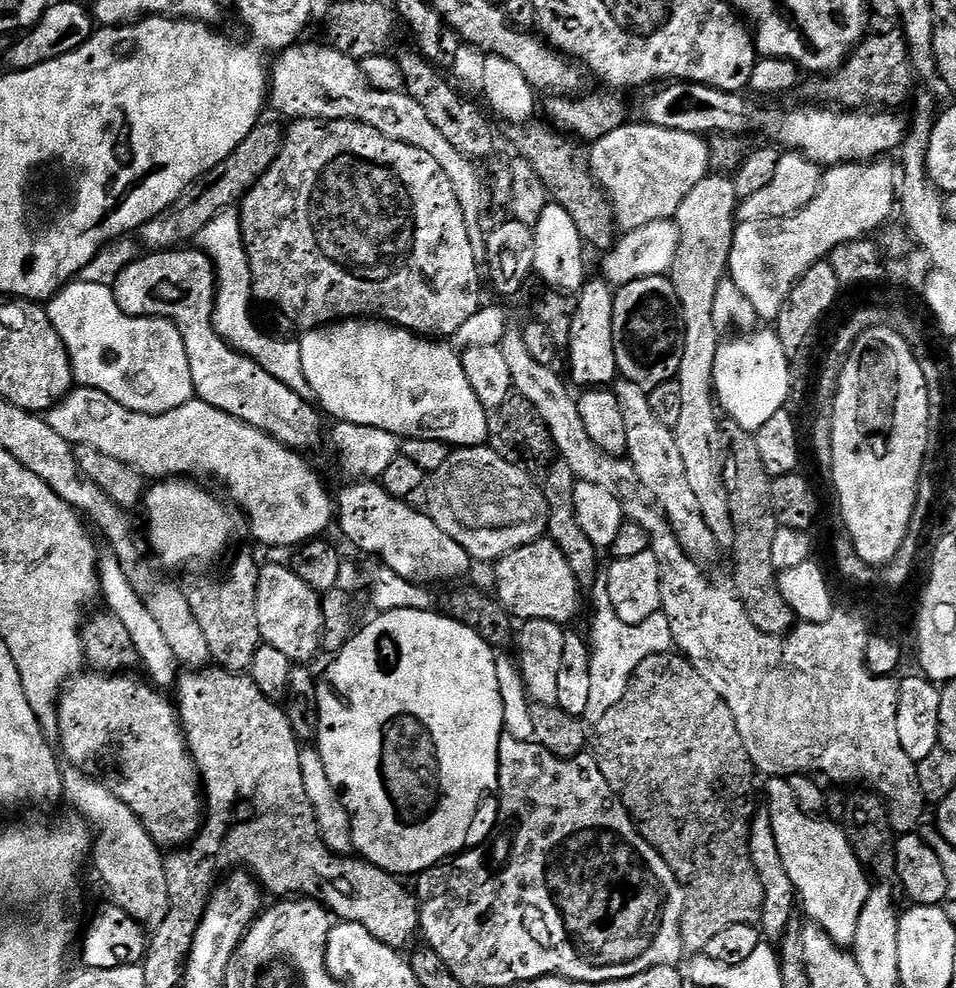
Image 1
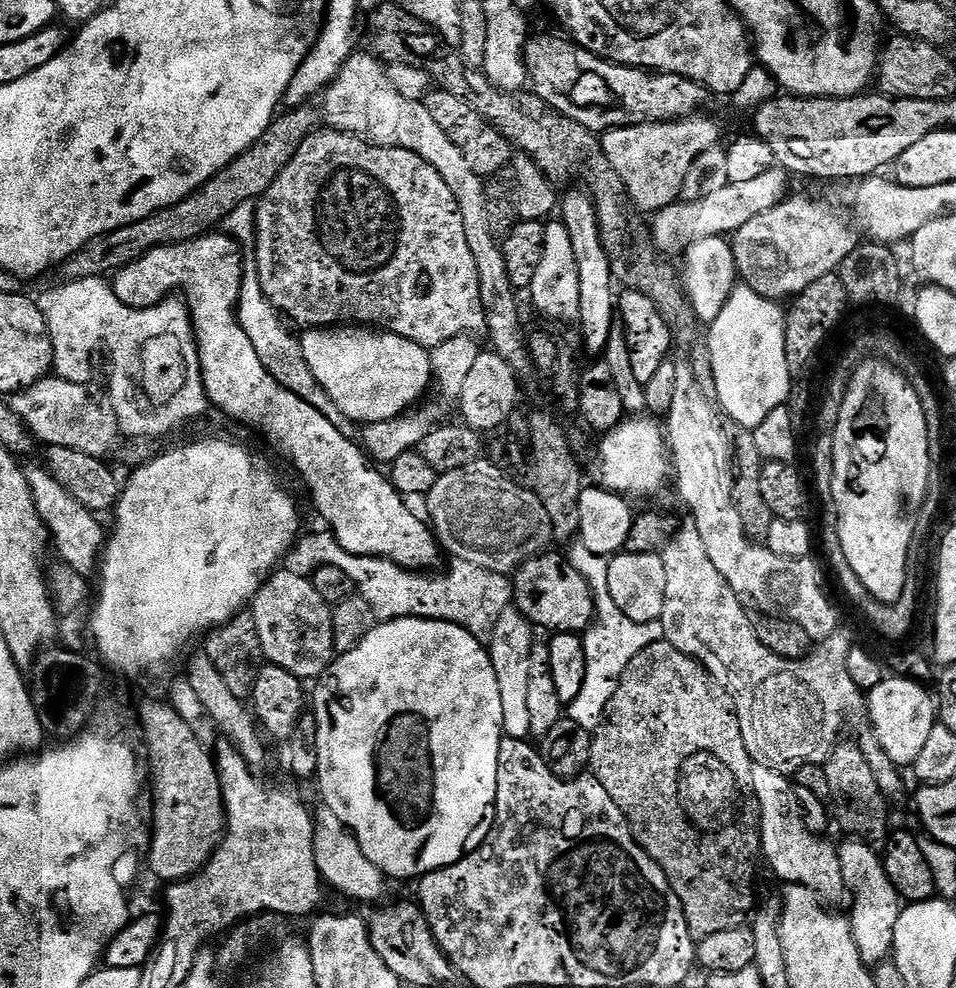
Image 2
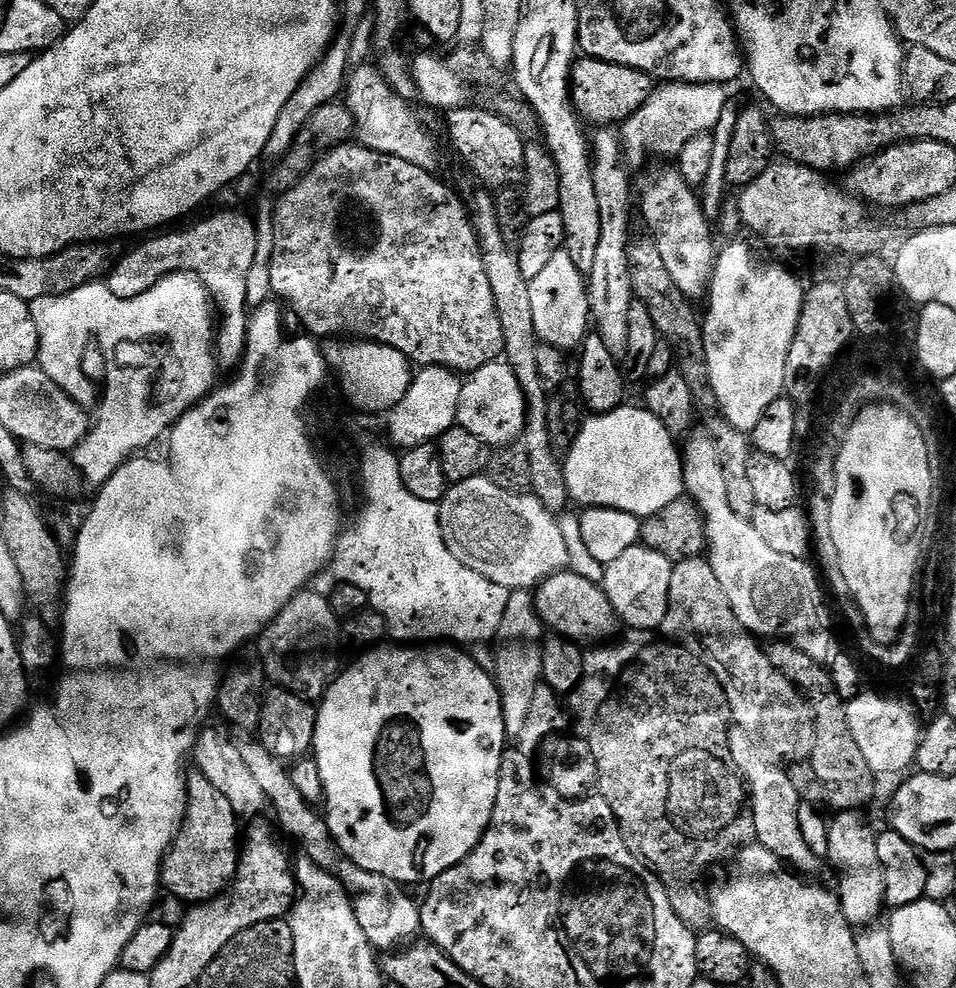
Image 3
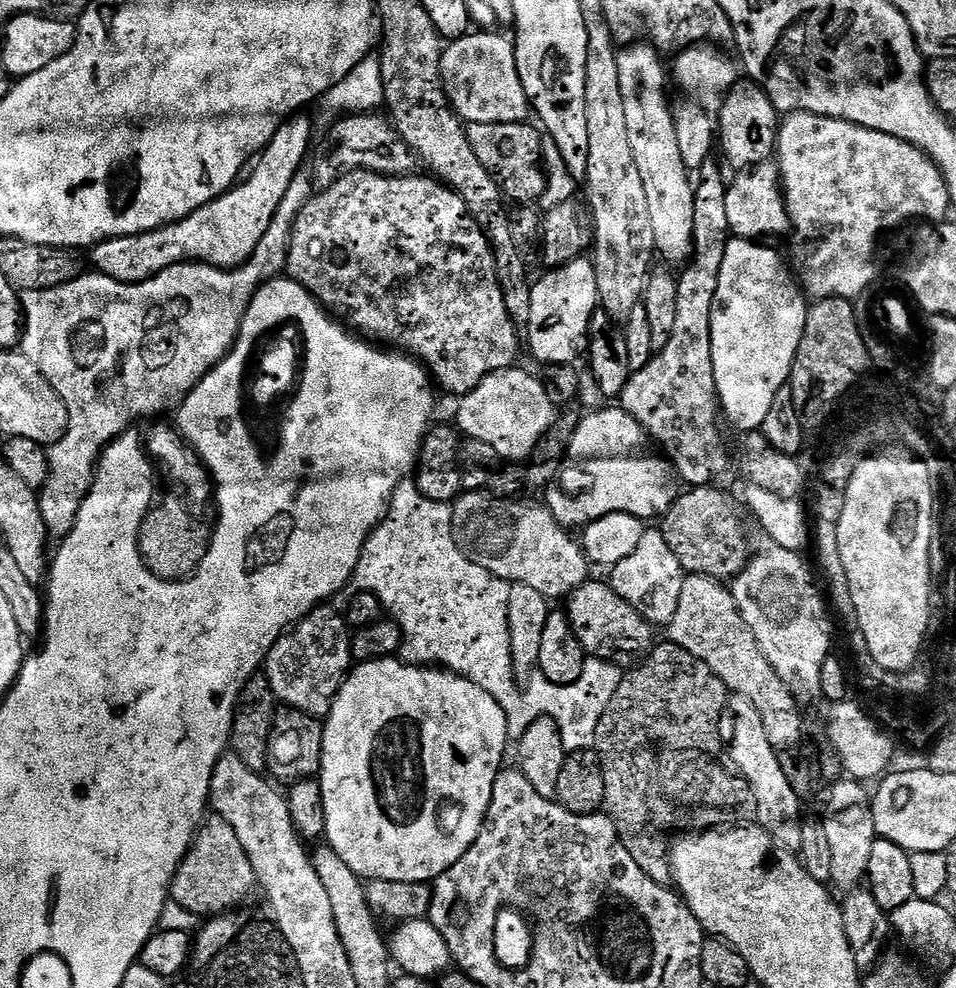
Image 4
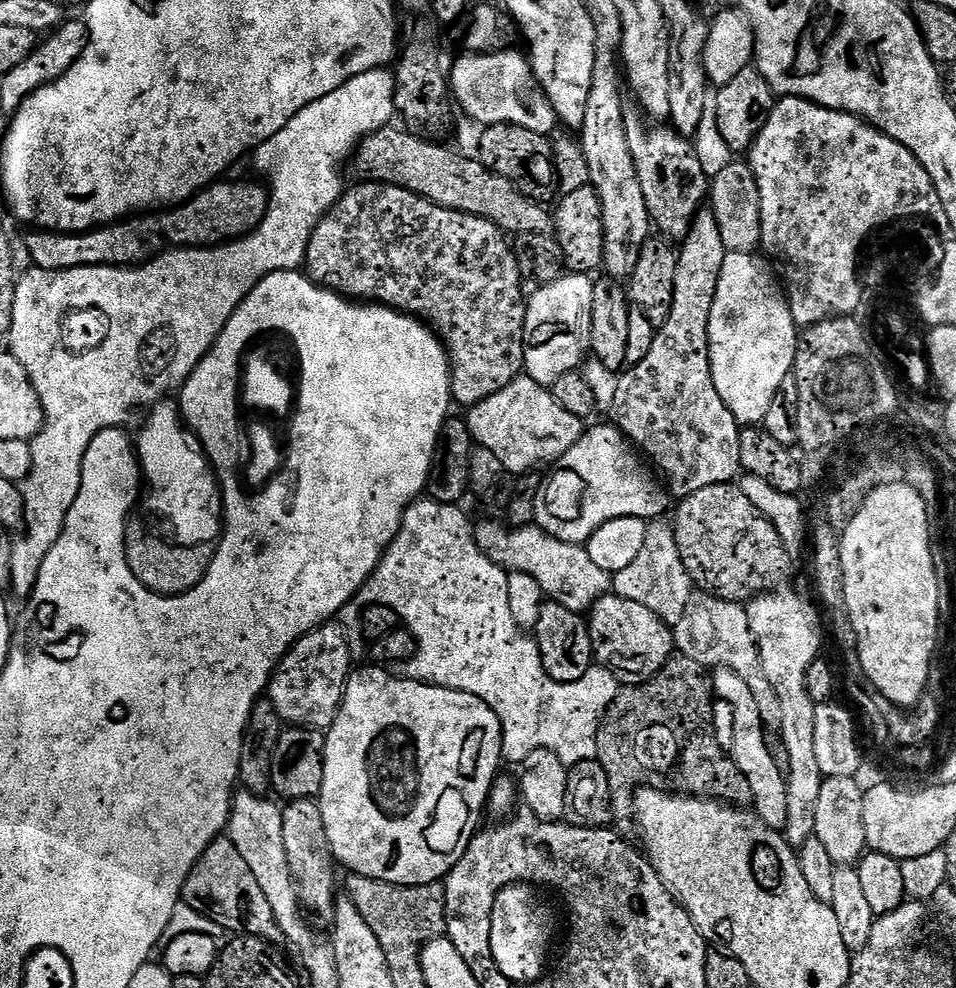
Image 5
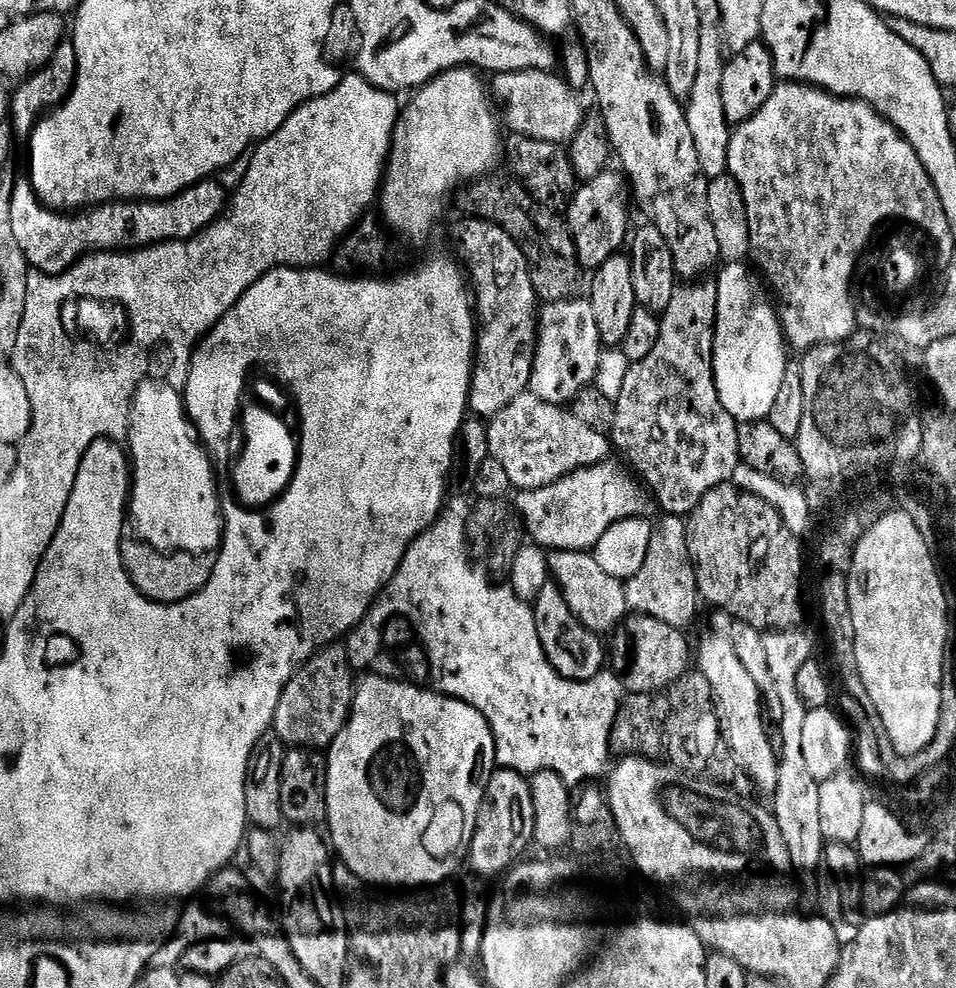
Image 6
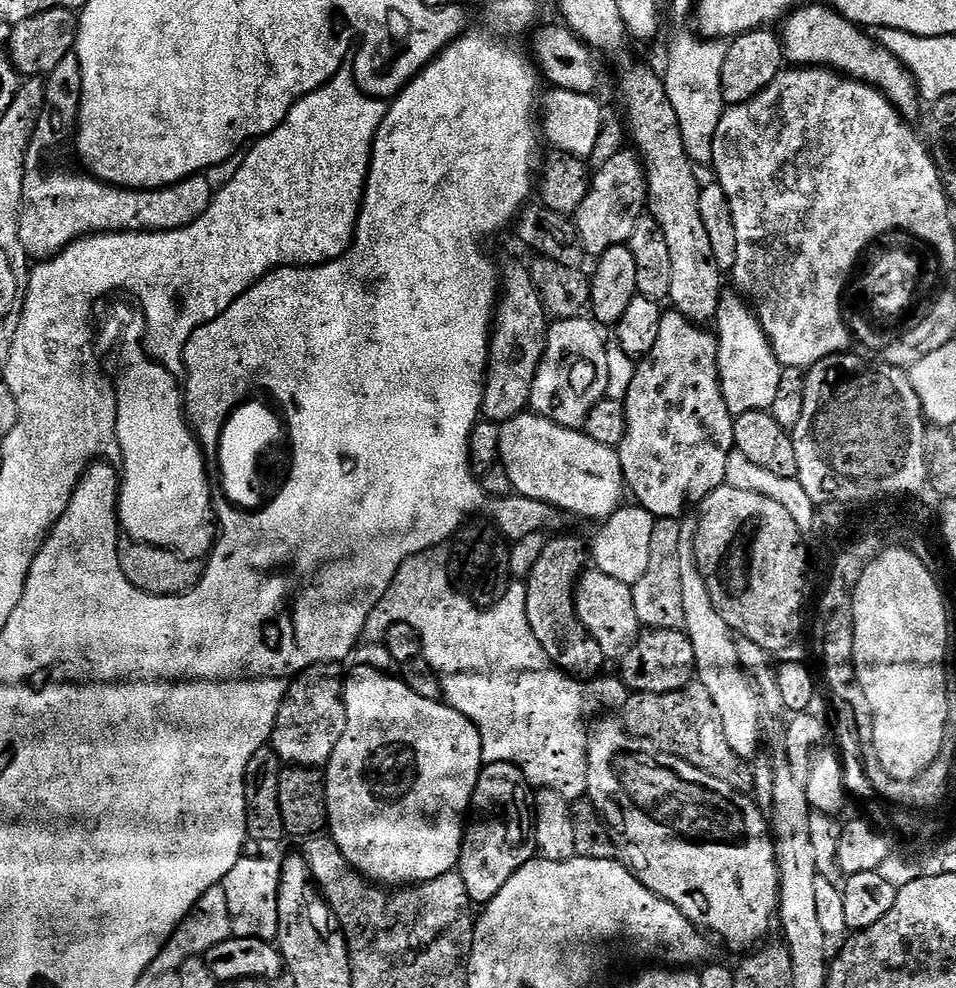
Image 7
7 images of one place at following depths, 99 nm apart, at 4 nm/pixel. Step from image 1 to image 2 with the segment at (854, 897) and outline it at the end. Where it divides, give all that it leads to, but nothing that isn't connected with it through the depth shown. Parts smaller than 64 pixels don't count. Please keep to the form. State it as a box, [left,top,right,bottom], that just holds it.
[754,764,846,905]

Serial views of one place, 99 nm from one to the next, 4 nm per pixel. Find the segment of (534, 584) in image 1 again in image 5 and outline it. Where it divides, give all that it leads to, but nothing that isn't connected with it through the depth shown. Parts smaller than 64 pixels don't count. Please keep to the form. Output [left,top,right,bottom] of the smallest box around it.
[586,594,673,685]

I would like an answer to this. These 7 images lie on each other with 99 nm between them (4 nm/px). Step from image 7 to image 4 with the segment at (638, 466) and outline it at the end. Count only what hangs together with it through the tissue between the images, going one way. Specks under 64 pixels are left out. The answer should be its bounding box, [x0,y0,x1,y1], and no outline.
[618,156,730,486]

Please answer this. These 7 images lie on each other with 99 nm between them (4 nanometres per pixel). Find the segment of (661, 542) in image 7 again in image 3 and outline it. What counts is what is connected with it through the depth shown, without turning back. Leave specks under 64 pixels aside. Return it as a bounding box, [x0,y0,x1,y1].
[602,542,673,634]

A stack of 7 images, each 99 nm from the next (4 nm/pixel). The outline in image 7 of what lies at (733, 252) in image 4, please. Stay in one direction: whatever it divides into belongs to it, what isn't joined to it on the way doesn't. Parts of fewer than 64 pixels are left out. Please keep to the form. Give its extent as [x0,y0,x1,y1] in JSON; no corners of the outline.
[714,294,782,417]

